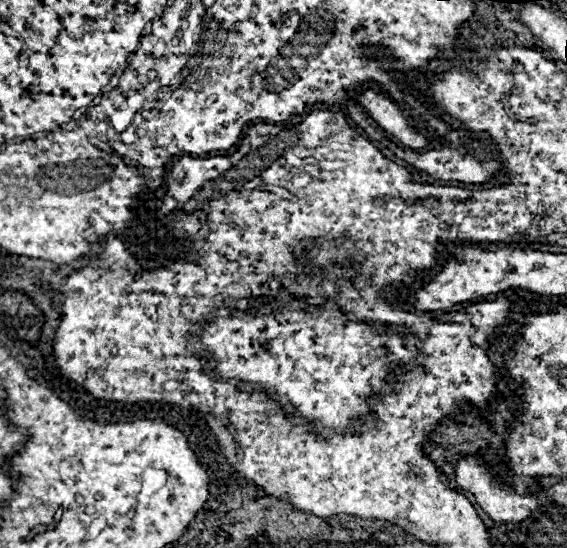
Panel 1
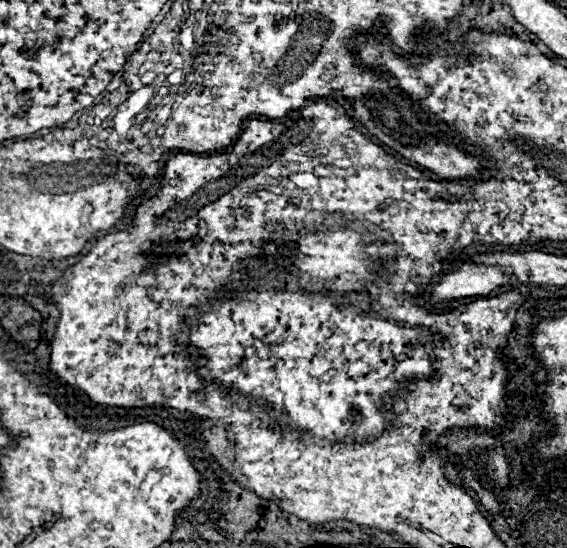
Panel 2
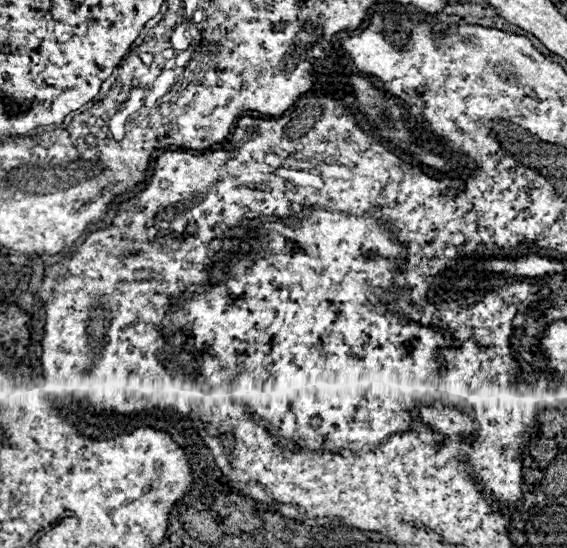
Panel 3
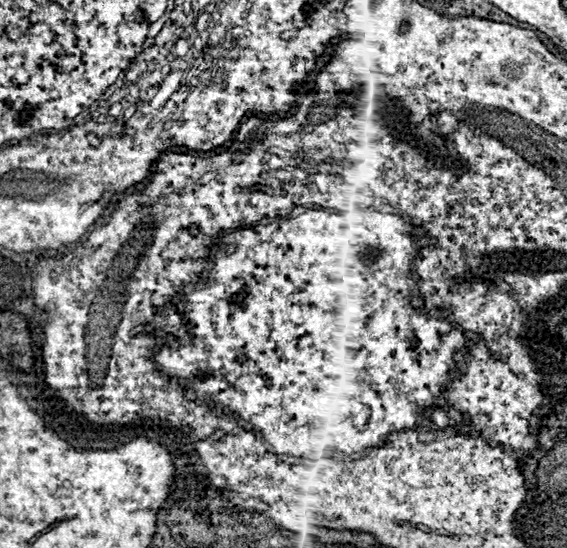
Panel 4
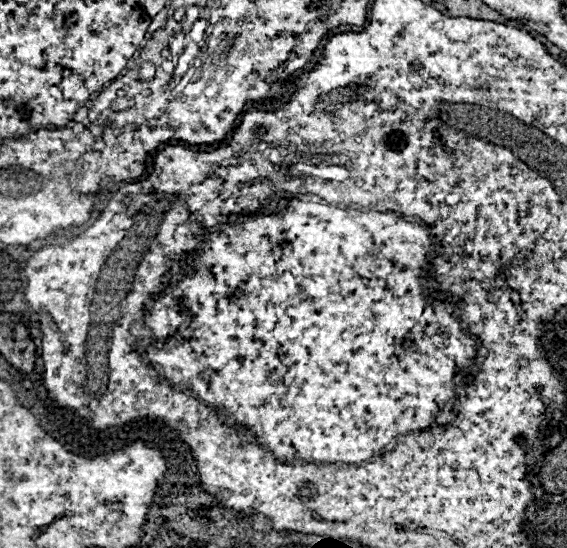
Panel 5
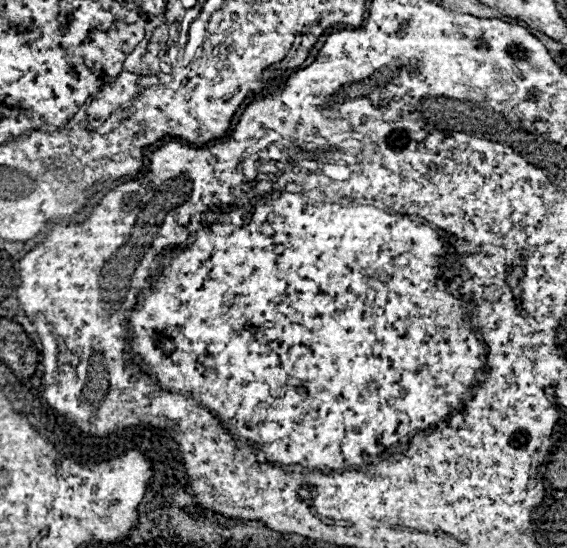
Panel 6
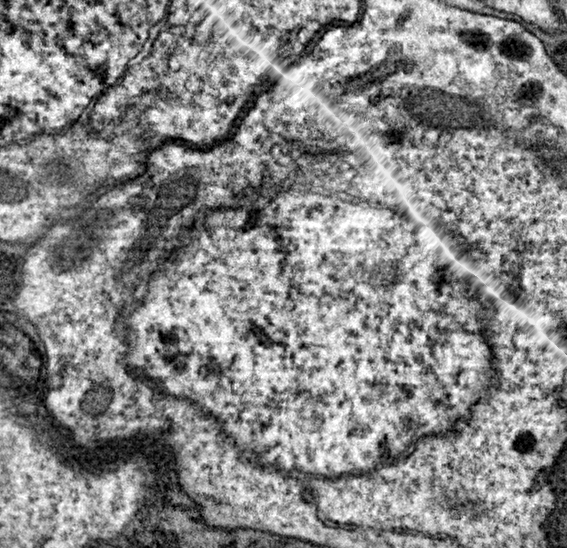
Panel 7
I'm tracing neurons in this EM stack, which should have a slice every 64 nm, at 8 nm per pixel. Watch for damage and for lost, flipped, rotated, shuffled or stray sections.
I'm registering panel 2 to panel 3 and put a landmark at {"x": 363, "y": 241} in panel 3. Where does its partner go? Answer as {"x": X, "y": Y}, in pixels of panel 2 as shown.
{"x": 368, "y": 241}

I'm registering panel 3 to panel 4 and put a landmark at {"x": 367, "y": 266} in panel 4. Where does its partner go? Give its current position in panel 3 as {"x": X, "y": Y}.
{"x": 362, "y": 270}

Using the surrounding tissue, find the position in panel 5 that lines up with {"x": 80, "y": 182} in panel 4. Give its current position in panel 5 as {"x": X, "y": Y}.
{"x": 80, "y": 178}

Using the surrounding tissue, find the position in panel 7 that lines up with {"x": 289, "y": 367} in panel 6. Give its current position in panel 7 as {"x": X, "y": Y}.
{"x": 293, "y": 370}

